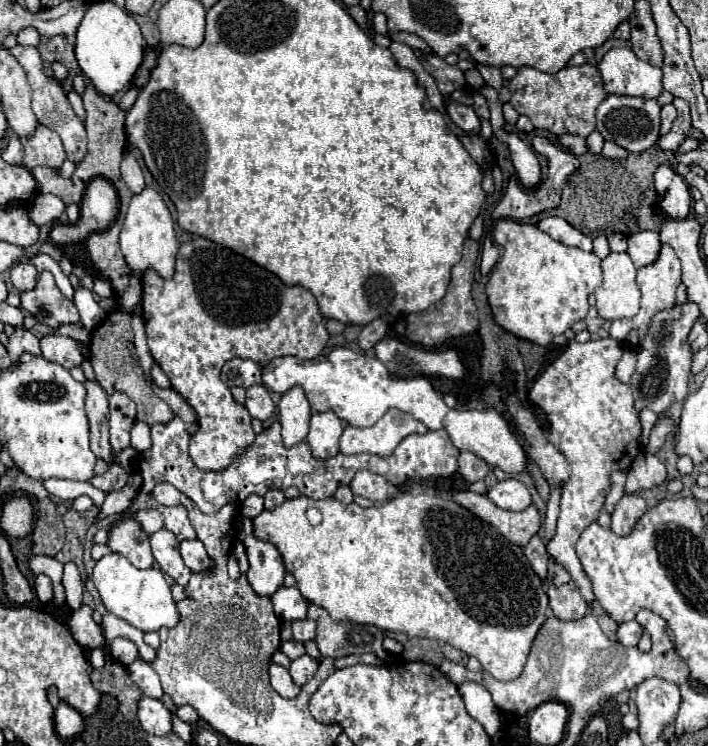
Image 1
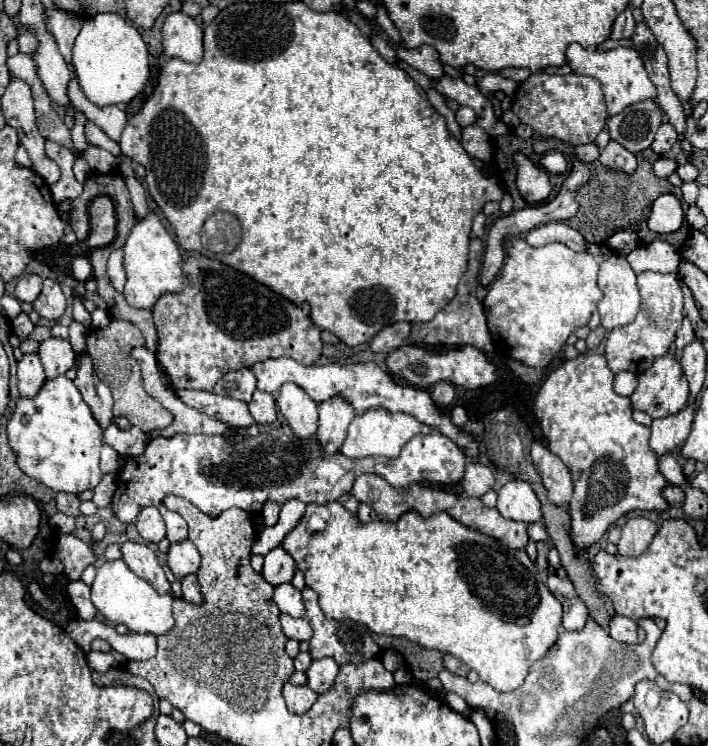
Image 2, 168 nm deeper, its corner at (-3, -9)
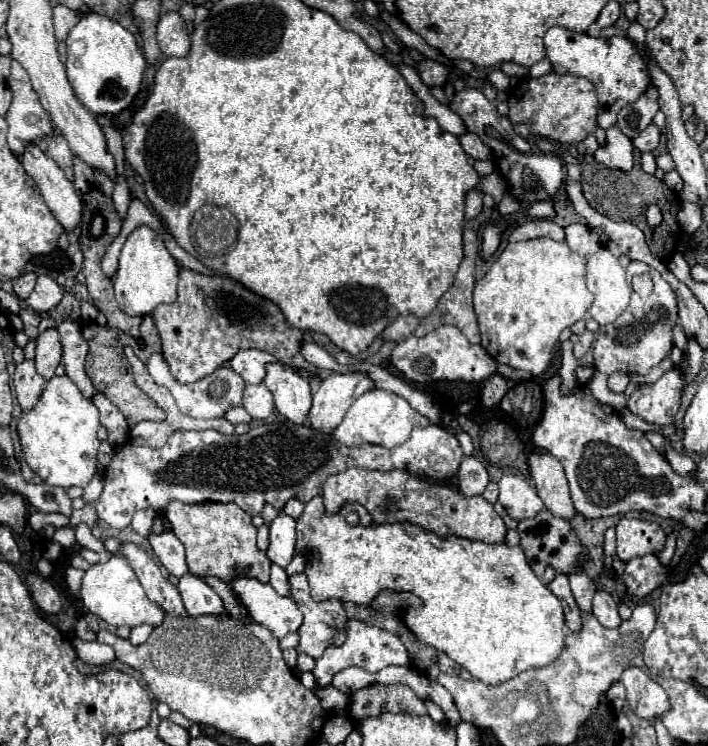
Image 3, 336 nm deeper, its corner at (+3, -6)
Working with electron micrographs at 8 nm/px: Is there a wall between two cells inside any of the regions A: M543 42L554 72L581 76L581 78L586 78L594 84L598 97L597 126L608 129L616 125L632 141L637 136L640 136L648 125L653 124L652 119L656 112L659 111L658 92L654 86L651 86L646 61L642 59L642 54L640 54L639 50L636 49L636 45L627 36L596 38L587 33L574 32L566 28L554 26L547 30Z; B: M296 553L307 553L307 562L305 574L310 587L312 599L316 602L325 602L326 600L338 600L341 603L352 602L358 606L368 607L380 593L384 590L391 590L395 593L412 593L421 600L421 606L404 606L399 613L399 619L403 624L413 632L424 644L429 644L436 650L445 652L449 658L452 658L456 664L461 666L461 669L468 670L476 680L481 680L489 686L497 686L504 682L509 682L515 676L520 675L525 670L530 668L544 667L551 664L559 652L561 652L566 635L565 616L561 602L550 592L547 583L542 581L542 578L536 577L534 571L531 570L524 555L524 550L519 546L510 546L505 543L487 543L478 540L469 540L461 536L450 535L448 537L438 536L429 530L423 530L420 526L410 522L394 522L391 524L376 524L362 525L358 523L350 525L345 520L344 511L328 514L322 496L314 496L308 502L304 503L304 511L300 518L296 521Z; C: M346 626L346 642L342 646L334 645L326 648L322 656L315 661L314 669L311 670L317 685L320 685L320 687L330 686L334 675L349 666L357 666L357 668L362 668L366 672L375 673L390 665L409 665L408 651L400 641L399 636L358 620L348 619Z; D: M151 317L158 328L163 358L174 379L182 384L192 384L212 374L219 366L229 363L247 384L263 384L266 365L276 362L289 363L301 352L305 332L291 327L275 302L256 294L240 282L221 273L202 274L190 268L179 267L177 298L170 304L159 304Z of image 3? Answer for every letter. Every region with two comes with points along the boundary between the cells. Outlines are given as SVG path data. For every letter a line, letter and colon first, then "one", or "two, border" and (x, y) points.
A: two, border (650, 85), (636, 99), (628, 103), (617, 113), (615, 124)
B: one
C: one
D: two, border (279, 360), (272, 353), (262, 349), (247, 348), (240, 349), (229, 362)

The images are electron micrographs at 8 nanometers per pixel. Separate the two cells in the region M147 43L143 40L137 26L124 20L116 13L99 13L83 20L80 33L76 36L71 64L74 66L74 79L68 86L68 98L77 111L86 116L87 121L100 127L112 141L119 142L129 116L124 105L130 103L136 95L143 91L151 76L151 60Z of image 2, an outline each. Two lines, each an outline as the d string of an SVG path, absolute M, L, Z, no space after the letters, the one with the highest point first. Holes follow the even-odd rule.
M99 13L83 20L80 33L76 36L71 64L74 66L74 79L78 80L82 91L94 105L107 107L109 105L125 105L143 91L151 76L151 60L147 43L143 40L137 26L124 20L116 13Z
M77 79L70 80L68 98L77 111L86 116L87 121L100 127L112 141L119 142L129 116L125 113L124 105L109 105L98 107L85 97Z

